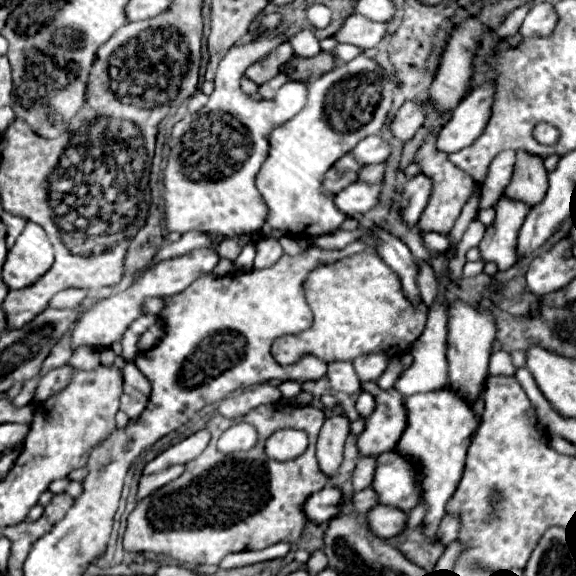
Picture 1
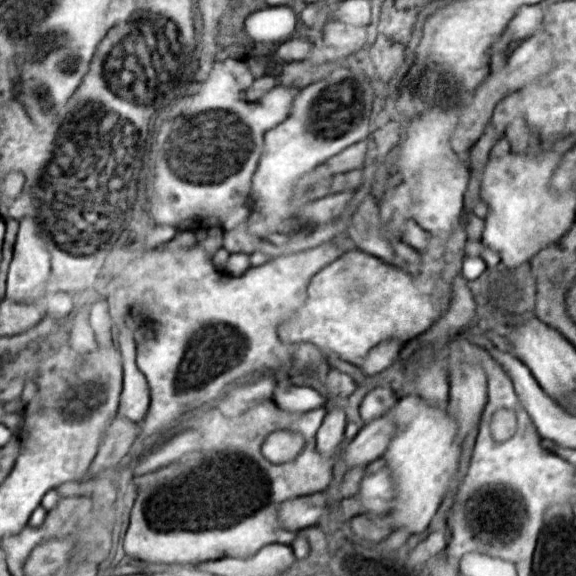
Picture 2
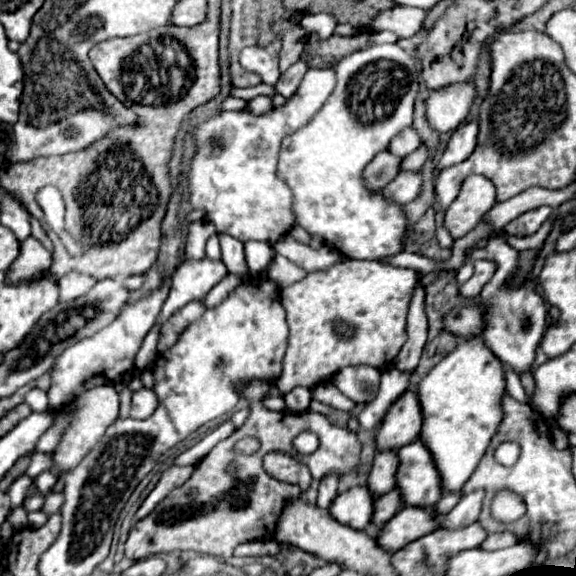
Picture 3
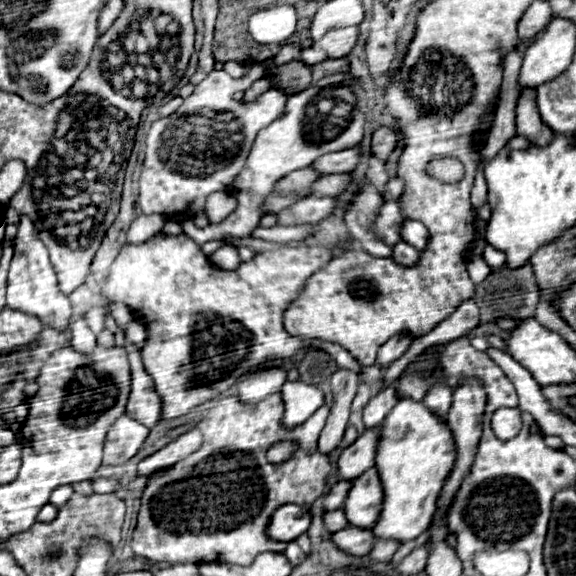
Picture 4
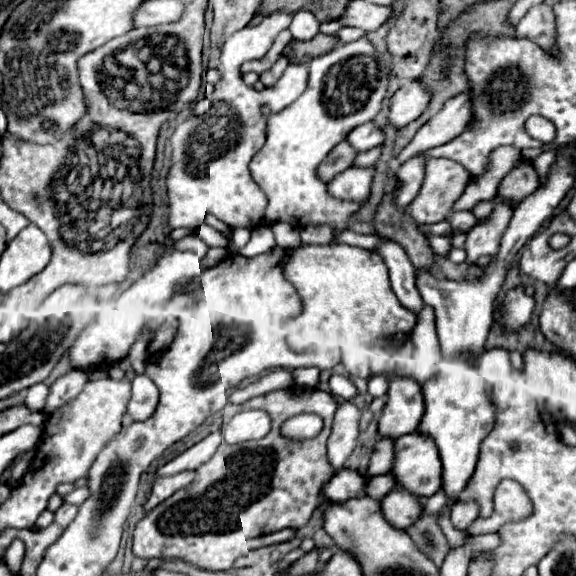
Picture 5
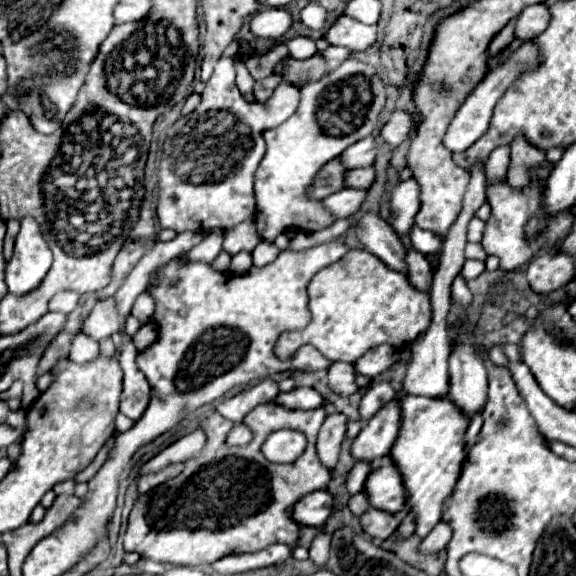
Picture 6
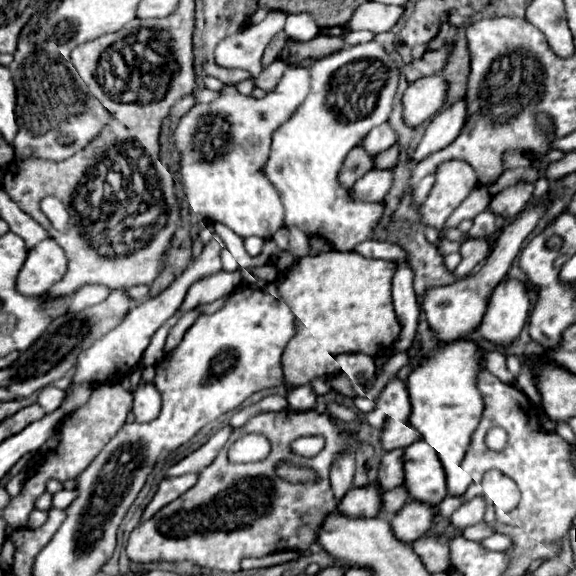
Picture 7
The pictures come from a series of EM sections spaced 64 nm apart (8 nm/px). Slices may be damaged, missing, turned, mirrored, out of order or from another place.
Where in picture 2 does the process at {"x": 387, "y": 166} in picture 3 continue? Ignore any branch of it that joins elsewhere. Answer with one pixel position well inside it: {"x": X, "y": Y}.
{"x": 318, "y": 184}

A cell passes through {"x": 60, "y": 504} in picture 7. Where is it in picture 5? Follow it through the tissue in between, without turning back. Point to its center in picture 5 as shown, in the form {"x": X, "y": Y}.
{"x": 77, "y": 498}

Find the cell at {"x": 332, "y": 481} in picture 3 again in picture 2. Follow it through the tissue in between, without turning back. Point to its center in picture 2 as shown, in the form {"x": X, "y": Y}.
{"x": 331, "y": 433}

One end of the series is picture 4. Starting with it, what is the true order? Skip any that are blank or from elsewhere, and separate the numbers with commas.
4, 2, 6, 1, 5, 7, 3

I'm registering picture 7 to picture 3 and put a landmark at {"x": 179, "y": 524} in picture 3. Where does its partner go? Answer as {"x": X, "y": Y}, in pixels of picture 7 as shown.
{"x": 182, "y": 534}

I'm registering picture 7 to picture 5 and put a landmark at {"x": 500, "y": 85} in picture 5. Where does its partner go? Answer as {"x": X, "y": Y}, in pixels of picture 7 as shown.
{"x": 505, "y": 77}

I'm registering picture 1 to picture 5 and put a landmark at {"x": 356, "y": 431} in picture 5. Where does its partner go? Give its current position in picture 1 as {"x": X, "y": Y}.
{"x": 344, "y": 446}

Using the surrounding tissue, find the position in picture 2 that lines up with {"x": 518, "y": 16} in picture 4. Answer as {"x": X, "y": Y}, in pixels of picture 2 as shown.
{"x": 504, "y": 21}

